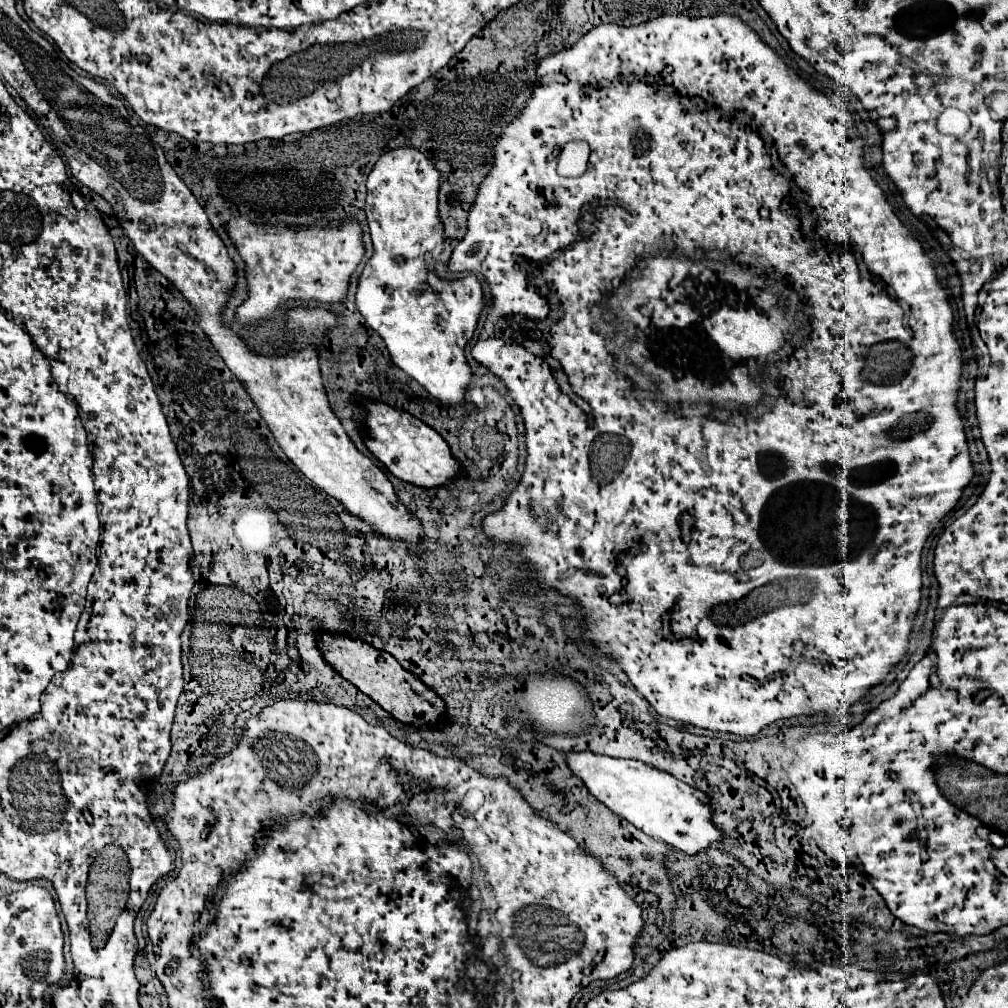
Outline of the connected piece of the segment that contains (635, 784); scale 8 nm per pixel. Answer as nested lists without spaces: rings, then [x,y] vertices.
[[[590,750],[566,752],[566,764],[584,782],[588,792],[612,812],[626,818],[642,832],[676,846],[684,854],[698,854],[724,838],[710,822],[708,796],[692,786],[684,786],[684,782],[672,778],[672,774],[664,774],[638,760],[610,758]]]

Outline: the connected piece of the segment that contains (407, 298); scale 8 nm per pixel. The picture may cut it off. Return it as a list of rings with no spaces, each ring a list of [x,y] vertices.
[[[412,146],[386,152],[368,174],[366,222],[370,228],[374,254],[360,274],[356,308],[364,316],[368,326],[382,336],[392,362],[398,368],[418,380],[444,406],[460,406],[464,402],[464,390],[472,378],[470,366],[464,358],[464,346],[476,330],[478,314],[484,308],[484,296],[476,276],[448,282],[440,280],[434,272],[434,258],[442,252],[444,242],[438,218],[438,180],[440,172],[436,170],[436,166],[432,166],[432,162],[424,154],[420,154],[420,150],[412,150]]]

